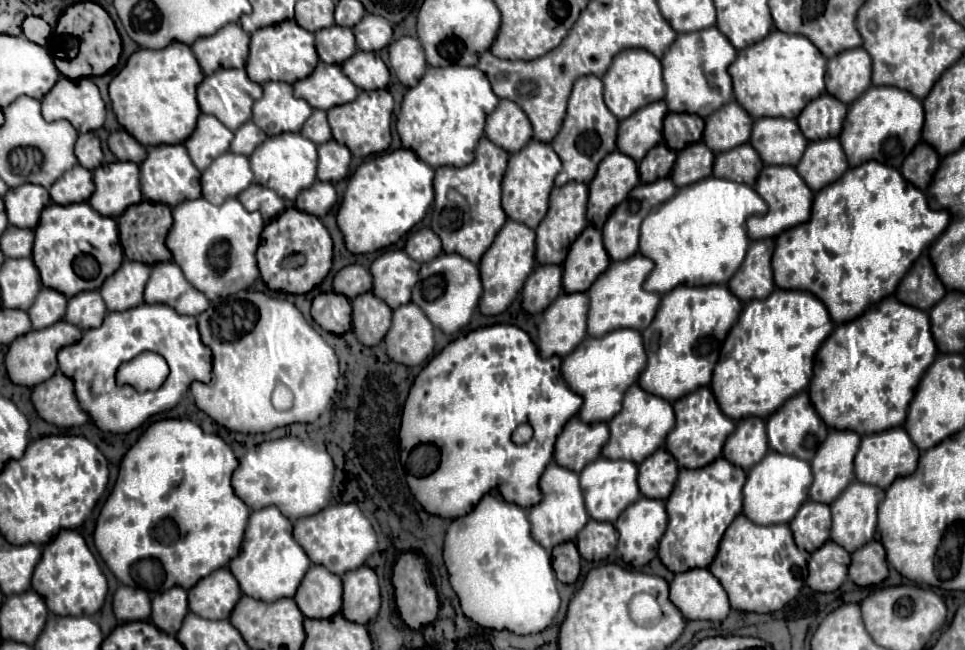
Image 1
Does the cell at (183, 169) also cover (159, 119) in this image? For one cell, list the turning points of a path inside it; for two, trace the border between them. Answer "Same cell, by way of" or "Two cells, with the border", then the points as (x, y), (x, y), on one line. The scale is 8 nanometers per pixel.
Two cells, with the border (147, 149), (150, 146), (162, 144), (183, 144)

